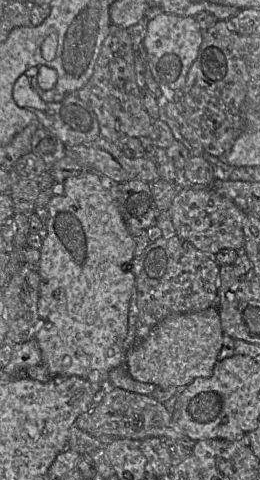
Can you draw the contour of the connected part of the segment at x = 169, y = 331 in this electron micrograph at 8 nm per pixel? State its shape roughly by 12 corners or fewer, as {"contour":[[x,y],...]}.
{"contour":[[216,306],[171,314],[127,351],[133,379],[186,387],[213,374]]}

